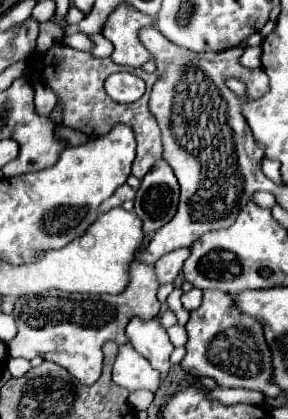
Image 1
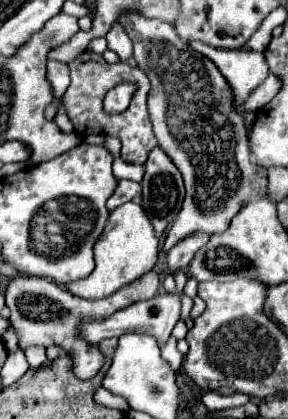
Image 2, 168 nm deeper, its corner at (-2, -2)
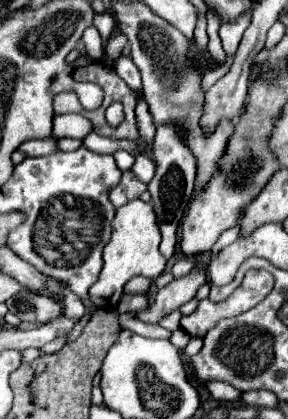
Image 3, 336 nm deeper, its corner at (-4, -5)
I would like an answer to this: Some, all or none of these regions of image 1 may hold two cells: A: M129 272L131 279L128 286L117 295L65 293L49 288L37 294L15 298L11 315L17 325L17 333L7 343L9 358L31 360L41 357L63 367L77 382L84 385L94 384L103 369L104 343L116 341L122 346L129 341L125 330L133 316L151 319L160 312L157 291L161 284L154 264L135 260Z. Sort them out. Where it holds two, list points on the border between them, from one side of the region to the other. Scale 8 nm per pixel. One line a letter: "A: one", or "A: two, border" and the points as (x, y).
A: one

